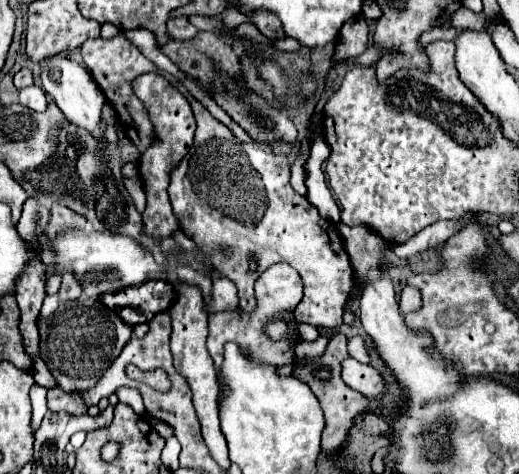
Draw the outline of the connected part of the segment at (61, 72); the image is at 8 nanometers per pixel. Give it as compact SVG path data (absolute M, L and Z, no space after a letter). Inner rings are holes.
M64 56L46 58L42 62L40 80L42 80L42 88L46 90L46 94L58 104L58 108L64 112L64 116L72 124L76 124L80 128L86 128L86 130L96 130L98 128L104 94L100 94L100 88L96 86L96 82L92 82L92 76L88 74L88 70L82 64L78 64L70 58L64 58Z

